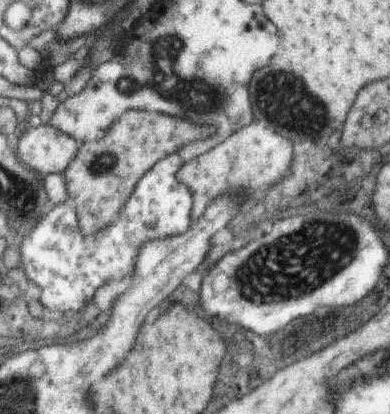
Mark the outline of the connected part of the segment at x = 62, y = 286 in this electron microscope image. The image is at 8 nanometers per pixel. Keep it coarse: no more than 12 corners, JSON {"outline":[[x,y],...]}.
{"outline":[[177,153],[137,182],[115,222],[84,235],[72,202],[19,239],[40,304],[79,313],[131,278],[140,247],[183,234]]}

